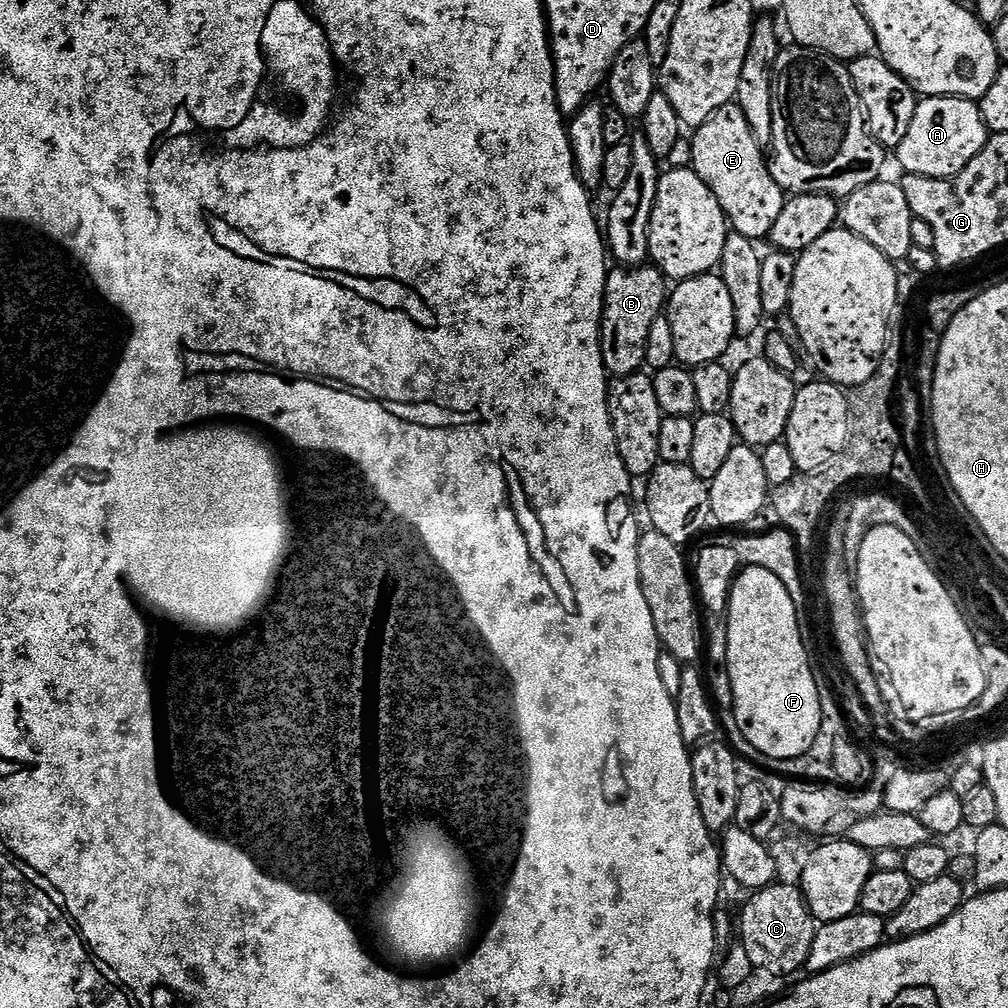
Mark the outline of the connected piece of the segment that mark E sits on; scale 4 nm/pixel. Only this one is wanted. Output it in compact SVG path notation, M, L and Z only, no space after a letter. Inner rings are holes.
M739 103L718 109L702 127L695 129L691 142L691 167L711 185L731 227L755 242L760 240L759 236L767 237L784 210L786 192L781 181L772 177L765 149L752 133L752 126Z

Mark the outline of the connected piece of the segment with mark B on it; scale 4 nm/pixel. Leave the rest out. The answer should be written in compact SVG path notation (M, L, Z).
M655 266L632 268L629 272L609 271L608 285L604 287L604 318L600 330L600 345L604 367L613 377L632 376L645 366L648 339L656 319L661 319L670 299L670 284L663 271Z

